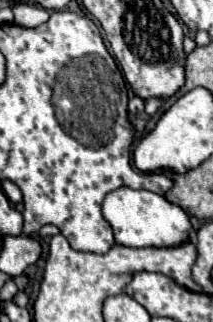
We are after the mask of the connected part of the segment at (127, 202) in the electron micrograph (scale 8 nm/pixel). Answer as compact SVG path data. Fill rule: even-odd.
M119 187L107 193L103 201L103 215L113 227L115 241L125 247L179 247L189 241L191 235L189 215L165 197L145 189L135 191L129 187Z

